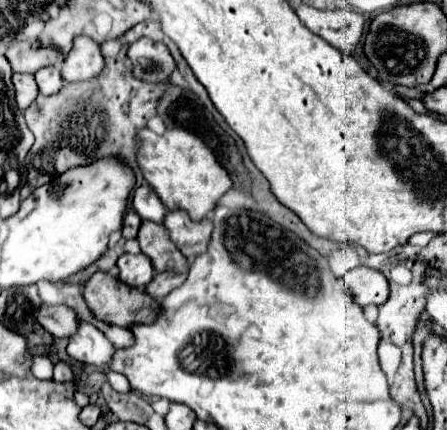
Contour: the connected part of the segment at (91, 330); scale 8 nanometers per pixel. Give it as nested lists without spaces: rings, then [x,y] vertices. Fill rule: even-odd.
[[[79,320],[79,328],[75,336],[69,336],[67,354],[83,364],[107,364],[113,354],[113,344],[105,338],[101,330],[97,330],[93,324]]]

